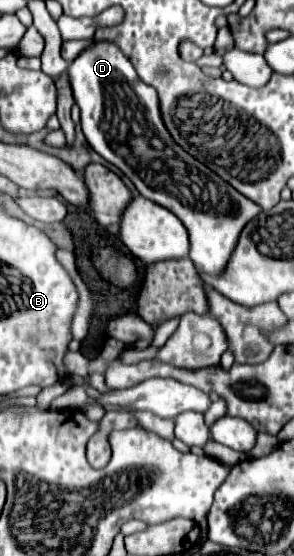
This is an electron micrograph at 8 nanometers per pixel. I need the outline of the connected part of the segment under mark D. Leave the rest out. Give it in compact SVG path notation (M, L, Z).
M94 40L70 64L68 80L80 106L80 124L88 144L104 160L118 166L144 198L174 212L190 234L190 260L200 272L220 276L230 262L240 232L262 208L174 144L162 124L156 90L138 78L118 44Z

